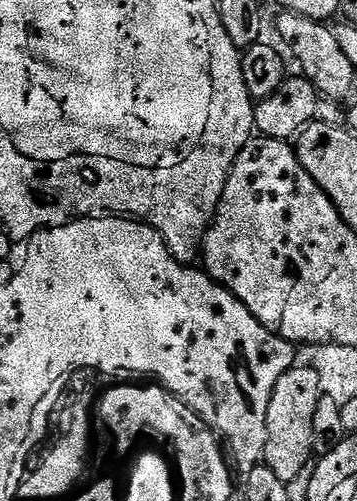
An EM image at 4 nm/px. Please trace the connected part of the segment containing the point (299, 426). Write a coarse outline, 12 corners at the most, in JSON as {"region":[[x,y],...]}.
{"region":[[295,365],[267,408],[263,462],[293,484],[314,461],[319,373]]}

